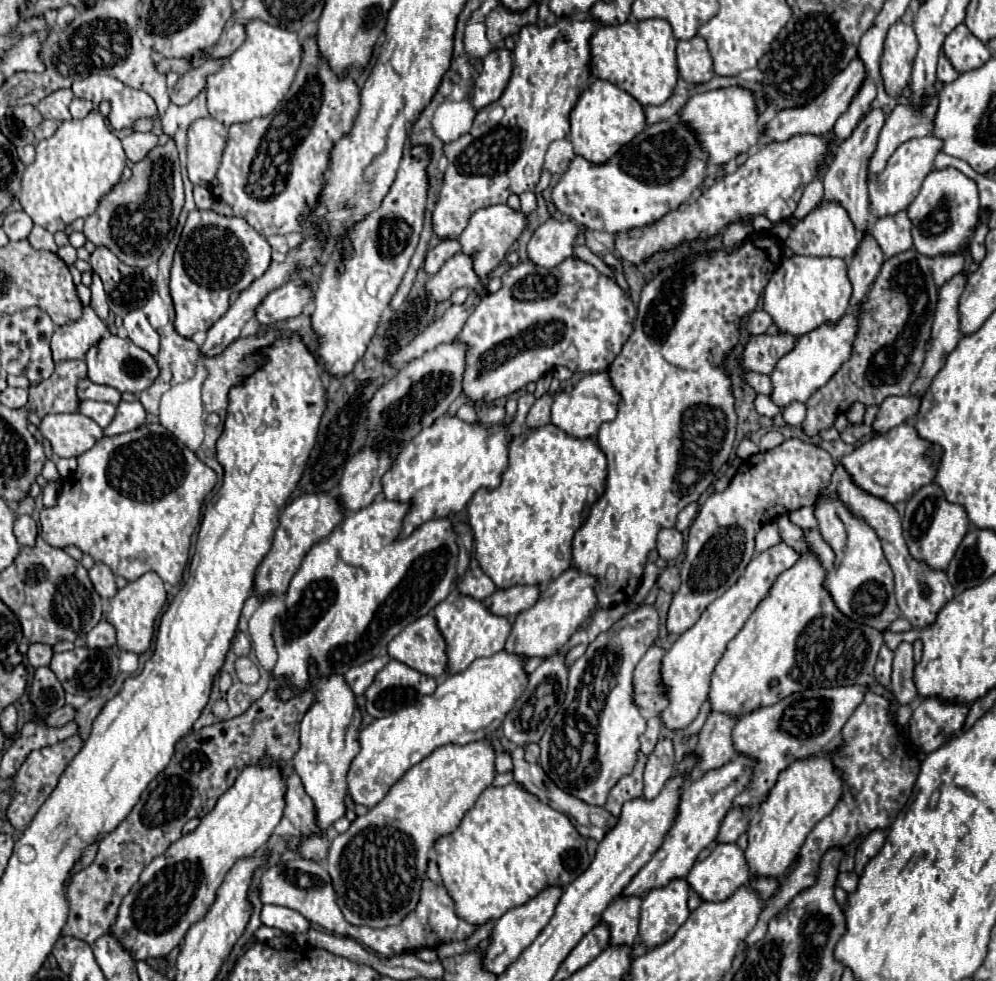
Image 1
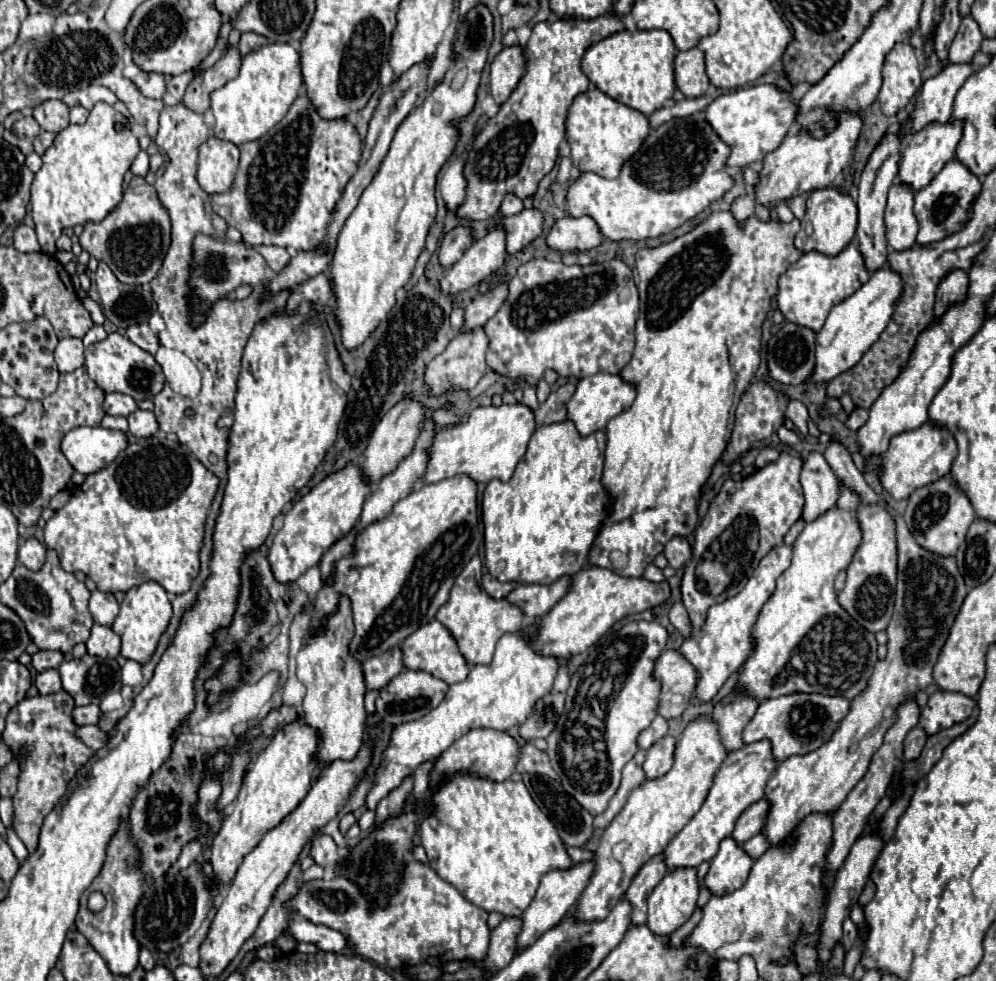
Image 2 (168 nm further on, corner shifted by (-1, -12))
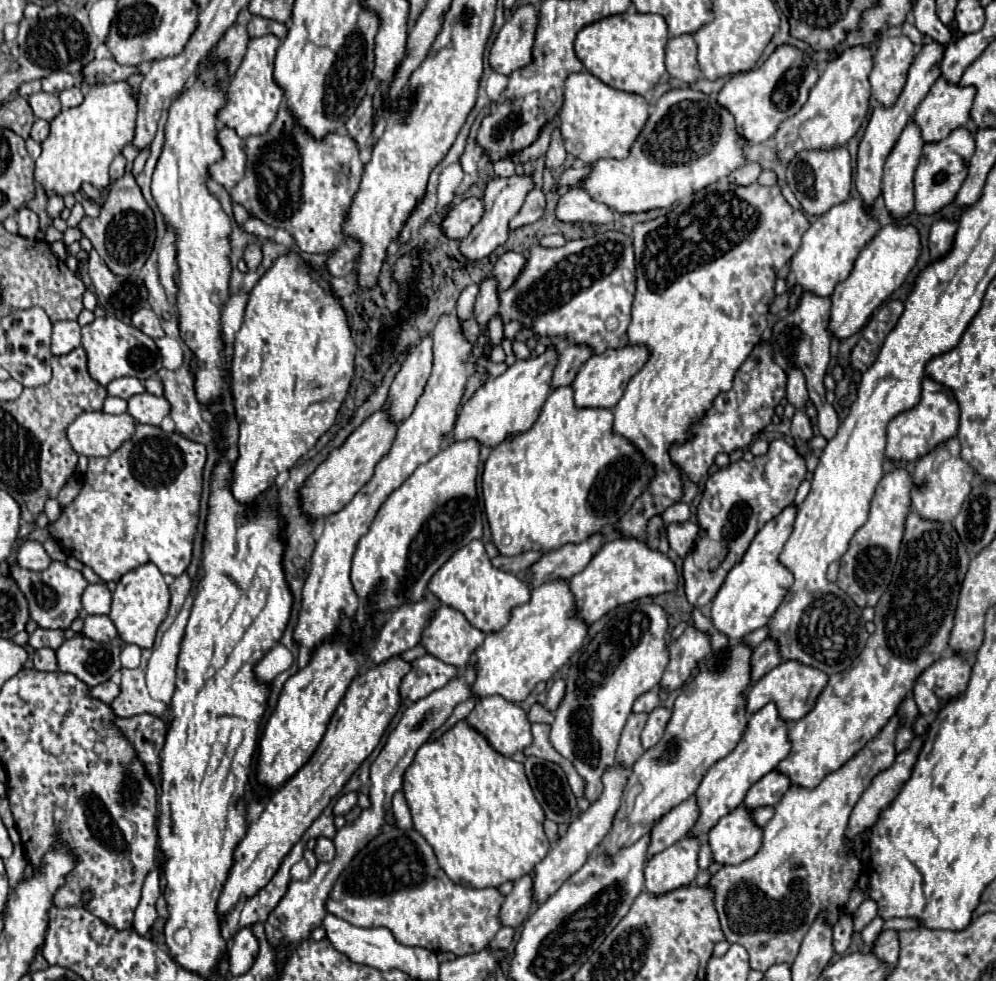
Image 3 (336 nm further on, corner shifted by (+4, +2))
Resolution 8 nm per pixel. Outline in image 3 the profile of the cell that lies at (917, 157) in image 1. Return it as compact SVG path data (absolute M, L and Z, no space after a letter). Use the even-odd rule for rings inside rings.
M939 78L913 114L913 122L919 126L923 142L937 144L953 130L969 124L969 110L973 98L973 86L959 88Z

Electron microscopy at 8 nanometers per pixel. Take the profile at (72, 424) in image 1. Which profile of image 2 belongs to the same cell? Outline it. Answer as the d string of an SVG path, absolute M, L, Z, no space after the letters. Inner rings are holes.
M102 426L72 428L62 440L62 452L80 474L92 474L108 464L128 446L126 432Z

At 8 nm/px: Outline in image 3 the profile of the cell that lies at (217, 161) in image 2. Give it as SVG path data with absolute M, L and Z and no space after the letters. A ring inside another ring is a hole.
M225 126L217 130L217 142L223 150L223 158L213 162L207 170L215 182L219 182L221 186L231 190L231 186L235 186L243 178L245 142L243 142L243 138L239 138L235 134L235 130L225 128Z

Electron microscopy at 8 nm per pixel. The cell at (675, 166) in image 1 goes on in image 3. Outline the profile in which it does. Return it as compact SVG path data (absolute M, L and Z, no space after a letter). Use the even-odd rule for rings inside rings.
M677 88L659 98L629 156L623 160L597 160L579 188L595 202L619 214L671 208L681 198L743 166L743 144L735 130L735 120L713 96L691 88Z

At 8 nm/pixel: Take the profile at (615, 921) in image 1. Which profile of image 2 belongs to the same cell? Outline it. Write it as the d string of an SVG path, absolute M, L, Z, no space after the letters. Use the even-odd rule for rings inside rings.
M664 854L652 856L634 876L630 888L626 890L626 898L632 902L632 924L644 924L646 922L646 898L654 890L654 886L666 876L668 868L664 868Z

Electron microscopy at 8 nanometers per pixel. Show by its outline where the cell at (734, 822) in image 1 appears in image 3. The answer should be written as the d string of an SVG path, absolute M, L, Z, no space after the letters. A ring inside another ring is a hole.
M773 770L749 788L749 792L743 800L743 806L749 812L753 812L755 808L761 808L761 806L777 806L787 790L789 790L789 778Z

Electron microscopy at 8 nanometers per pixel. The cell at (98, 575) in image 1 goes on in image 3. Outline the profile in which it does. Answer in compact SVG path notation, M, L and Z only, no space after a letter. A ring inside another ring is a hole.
M89 584L83 592L83 610L87 614L109 614L111 608L111 592L109 588L99 584Z

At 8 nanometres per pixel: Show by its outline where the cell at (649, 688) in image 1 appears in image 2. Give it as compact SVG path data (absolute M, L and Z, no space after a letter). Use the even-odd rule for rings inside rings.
M664 650L654 666L654 674L662 680L658 712L666 720L680 718L696 690L696 668L678 650Z

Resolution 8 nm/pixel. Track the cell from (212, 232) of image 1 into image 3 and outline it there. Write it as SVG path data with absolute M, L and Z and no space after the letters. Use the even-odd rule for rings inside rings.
M257 242L247 244L247 248L243 252L243 260L249 262L249 270L253 272L261 264L261 244L257 244Z

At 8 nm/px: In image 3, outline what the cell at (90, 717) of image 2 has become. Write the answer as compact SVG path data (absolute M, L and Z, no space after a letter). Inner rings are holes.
M103 682L103 686L95 686L95 688L89 690L91 698L97 698L97 700L101 700L105 704L111 704L117 694L119 694L119 686L113 684L113 682Z

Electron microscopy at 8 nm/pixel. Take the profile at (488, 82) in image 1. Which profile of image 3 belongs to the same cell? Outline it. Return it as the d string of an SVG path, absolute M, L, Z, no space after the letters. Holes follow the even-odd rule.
M521 6L515 10L513 18L503 24L491 46L489 64L495 72L509 76L511 72L531 62L535 26L537 26L535 6Z

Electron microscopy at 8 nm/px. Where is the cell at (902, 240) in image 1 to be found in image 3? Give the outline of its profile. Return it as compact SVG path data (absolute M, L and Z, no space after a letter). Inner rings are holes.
M909 122L905 126L903 134L899 136L895 148L891 150L891 154L885 162L885 170L883 170L883 198L885 198L885 206L889 210L889 216L893 220L907 218L913 212L913 172L917 168L921 148L923 148L923 140L919 138L919 128L913 122Z

